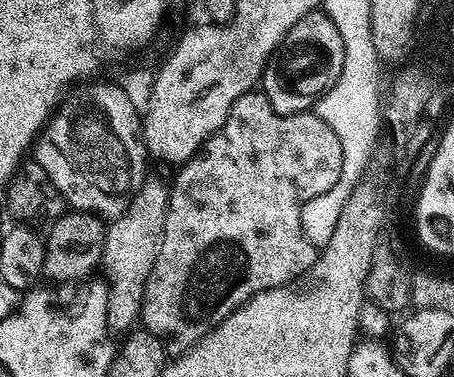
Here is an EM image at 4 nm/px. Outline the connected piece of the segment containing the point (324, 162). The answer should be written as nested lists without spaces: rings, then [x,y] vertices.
[[[252,90],[241,94],[241,98],[237,98],[237,102],[233,102],[233,110],[229,110],[229,118],[223,127],[211,135],[202,148],[181,165],[176,171],[179,173],[175,176],[175,185],[173,183],[170,185],[171,197],[165,214],[165,234],[161,238],[157,262],[153,262],[153,270],[149,270],[149,278],[145,282],[141,313],[142,327],[154,334],[158,340],[162,340],[168,353],[186,352],[202,336],[212,332],[220,322],[229,318],[229,314],[233,314],[237,309],[243,307],[245,301],[256,296],[258,292],[287,284],[309,271],[315,261],[317,248],[303,236],[301,230],[302,203],[305,200],[317,198],[317,194],[329,190],[329,186],[333,186],[337,182],[337,178],[341,174],[342,161],[341,142],[337,142],[333,130],[329,130],[329,126],[325,126],[314,111],[308,110],[297,112],[293,116],[282,116],[277,114],[277,110],[273,110],[269,98],[263,91]]]

